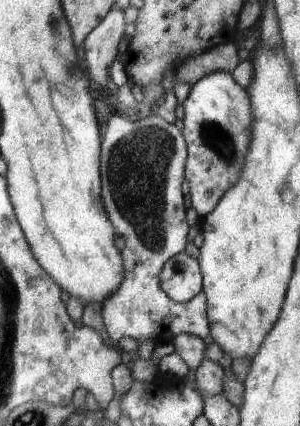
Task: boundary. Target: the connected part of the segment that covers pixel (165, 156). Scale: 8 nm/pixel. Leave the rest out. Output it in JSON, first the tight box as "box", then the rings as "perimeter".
{"box":[99,113,210,345],"perimeter":[[[114,113],[106,122],[99,164],[102,204],[107,218],[112,222],[116,237],[120,236],[126,244],[124,252],[120,253],[124,266],[122,284],[110,294],[110,300],[106,300],[101,306],[104,328],[114,342],[128,337],[134,338],[136,342],[152,340],[160,345],[173,344],[178,334],[198,336],[205,342],[210,337],[210,321],[206,314],[207,302],[203,292],[191,298],[188,304],[178,304],[160,288],[159,274],[164,264],[173,256],[184,253],[188,242],[187,208],[184,206],[181,190],[187,158],[187,146],[182,131],[159,115],[150,114],[139,121],[131,122],[124,119],[122,114]]]}

